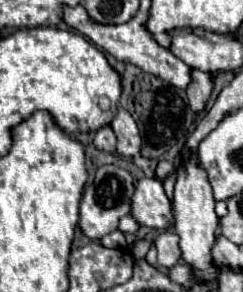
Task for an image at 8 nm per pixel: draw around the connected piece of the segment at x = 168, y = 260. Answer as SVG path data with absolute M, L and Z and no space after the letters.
M161 233L155 239L157 251L159 251L159 265L161 267L173 267L179 263L181 259L181 247L179 247L179 239L177 233Z

